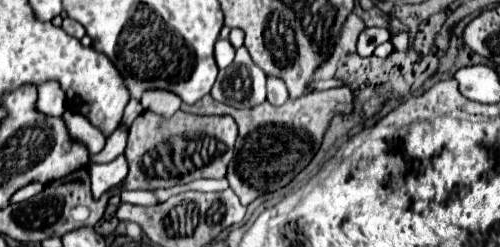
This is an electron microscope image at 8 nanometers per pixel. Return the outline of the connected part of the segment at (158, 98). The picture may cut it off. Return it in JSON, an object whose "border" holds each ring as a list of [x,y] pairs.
{"border":[[[148,92],[142,100],[142,108],[150,110],[154,114],[160,114],[164,120],[172,118],[182,106],[182,100],[178,96],[172,96],[170,92]]]}

